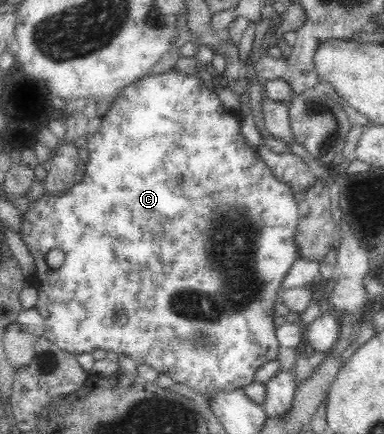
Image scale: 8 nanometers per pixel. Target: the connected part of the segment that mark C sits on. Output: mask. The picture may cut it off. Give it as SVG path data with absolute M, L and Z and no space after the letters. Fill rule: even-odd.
M174 68L168 72L155 75L146 75L137 81L134 81L131 85L123 88L123 92L118 94L113 100L112 106L108 109L108 112L101 117L101 126L97 131L91 135L87 134L87 150L88 150L88 161L86 162L86 170L83 177L83 180L73 184L70 188L63 190L59 195L50 195L45 193L40 200L31 202L28 204L28 209L21 216L20 224L20 236L22 241L26 244L26 248L30 253L30 256L34 259L34 264L36 265L36 273L33 274L29 283L31 283L38 291L38 300L36 302L36 310L42 316L45 323L45 337L53 342L58 348L65 350L66 352L72 354L82 354L92 353L96 348L100 350L106 350L110 352L116 352L116 354L125 354L129 356L137 365L146 364L146 366L152 366L154 370L158 370L160 373L166 373L170 375L172 381L175 383L184 384L194 390L196 394L200 394L206 399L212 399L213 395L220 393L221 391L234 391L239 389L244 389L248 384L251 384L254 381L254 374L258 370L259 366L270 362L270 360L276 359L278 352L280 352L280 343L276 338L276 324L274 323L274 312L275 312L275 302L279 300L280 292L282 291L281 287L288 274L288 270L294 265L300 255L298 254L299 250L297 249L297 244L295 242L294 232L296 232L296 226L298 226L299 212L298 212L298 203L296 202L294 196L294 190L290 188L290 185L286 184L284 181L278 180L272 170L266 166L264 159L258 155L256 147L248 141L246 137L242 135L242 129L240 129L240 122L242 116L233 112L226 107L218 94L213 91L213 89L208 89L208 86L204 83L204 80L200 79L198 75L189 75L184 72L178 72ZM52 249L60 249L66 255L64 264L56 270L52 270L50 266L46 263L46 255Z

